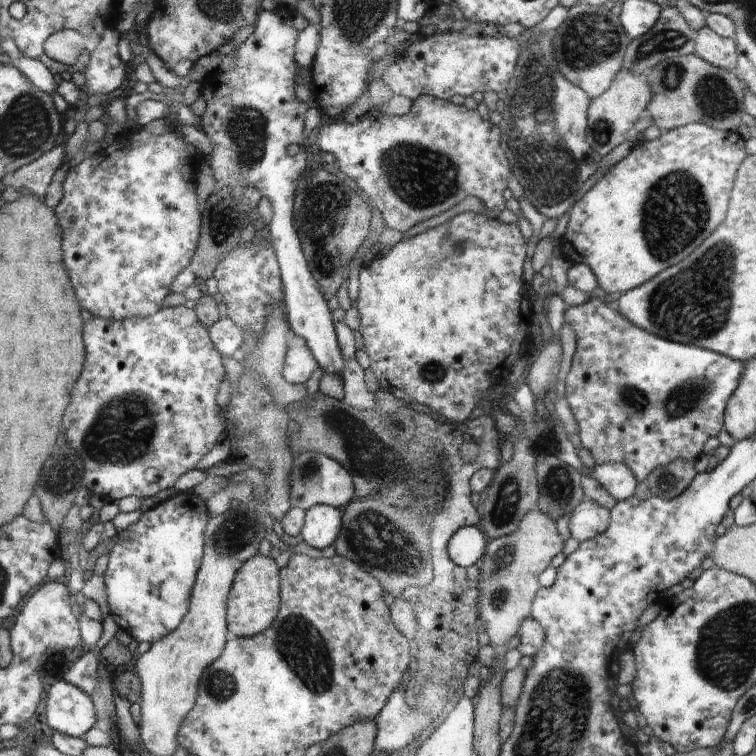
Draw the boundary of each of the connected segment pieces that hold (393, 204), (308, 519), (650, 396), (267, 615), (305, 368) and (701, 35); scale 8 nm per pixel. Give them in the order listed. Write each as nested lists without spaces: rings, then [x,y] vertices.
[[[424,94],[419,95],[418,99],[412,100],[410,112],[406,112],[406,114],[384,115],[372,111],[365,115],[360,122],[356,122],[356,124],[344,124],[344,126],[342,126],[344,134],[340,134],[340,138],[346,138],[346,144],[341,145],[341,148],[333,148],[333,150],[336,152],[336,156],[338,156],[340,170],[342,170],[348,178],[356,180],[356,184],[358,184],[360,190],[362,190],[362,195],[366,196],[366,194],[368,194],[368,196],[366,196],[368,202],[371,202],[371,206],[374,206],[376,211],[381,212],[385,228],[391,228],[398,231],[400,234],[404,234],[418,223],[428,220],[432,218],[432,216],[436,216],[437,214],[440,214],[440,212],[448,210],[448,208],[452,208],[452,206],[455,206],[469,196],[478,198],[478,201],[481,202],[485,208],[490,210],[494,210],[495,208],[504,210],[502,190],[506,188],[506,180],[510,178],[511,164],[510,162],[506,162],[506,158],[504,158],[505,152],[502,152],[503,148],[500,148],[500,142],[498,142],[498,130],[496,130],[496,127],[496,125],[490,124],[490,122],[484,122],[484,120],[478,116],[477,110],[468,110],[464,105],[454,106],[450,101]]]
[[[316,505],[305,512],[301,530],[306,544],[322,550],[335,543],[342,531],[342,510],[329,505]]]
[[[594,296],[588,300],[586,304],[581,306],[572,306],[566,310],[564,321],[571,325],[576,333],[576,353],[572,360],[572,368],[566,376],[566,385],[563,390],[566,392],[565,398],[571,406],[575,420],[578,422],[578,435],[582,442],[582,447],[588,450],[592,458],[596,461],[596,465],[608,465],[611,463],[626,464],[634,477],[640,481],[645,481],[656,468],[664,467],[675,463],[676,461],[692,461],[697,459],[704,453],[706,442],[711,437],[722,430],[722,424],[725,423],[726,407],[732,396],[742,381],[742,375],[746,370],[746,364],[742,361],[733,360],[731,357],[724,357],[718,353],[708,351],[707,349],[692,347],[690,345],[682,345],[674,341],[665,340],[662,337],[656,337],[652,333],[645,332],[638,325],[631,324],[626,317],[622,316],[616,304],[605,302],[601,298]]]
[[[254,555],[238,570],[231,588],[230,598],[227,600],[226,622],[228,622],[231,637],[251,637],[267,630],[278,616],[280,604],[280,578],[278,566],[272,558],[262,558]]]
[[[305,342],[293,343],[287,348],[283,378],[290,384],[306,383],[318,366]]]
[[[711,28],[697,31],[694,55],[702,57],[720,69],[734,70],[738,63],[738,42],[735,38],[720,36]]]

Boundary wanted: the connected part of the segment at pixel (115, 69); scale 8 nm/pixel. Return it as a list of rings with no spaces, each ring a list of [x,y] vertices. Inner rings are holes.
[[[107,27],[98,50],[91,55],[91,62],[85,72],[88,78],[85,96],[97,96],[103,90],[114,92],[122,86],[127,76],[126,65],[118,57],[120,39],[121,33],[118,29]]]

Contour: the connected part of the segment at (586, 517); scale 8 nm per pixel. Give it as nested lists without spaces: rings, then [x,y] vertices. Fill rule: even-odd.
[[[583,501],[576,506],[570,518],[570,533],[573,538],[582,542],[606,531],[610,514],[606,508],[593,501]]]

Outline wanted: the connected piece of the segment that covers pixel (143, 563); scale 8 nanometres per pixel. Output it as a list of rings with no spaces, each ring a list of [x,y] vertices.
[[[182,491],[178,492],[172,498],[168,498],[164,502],[154,506],[154,508],[150,508],[150,510],[146,510],[143,512],[139,518],[139,520],[130,526],[126,530],[122,530],[118,533],[119,540],[118,542],[110,548],[109,554],[109,566],[105,573],[106,582],[108,584],[108,594],[109,594],[109,602],[110,608],[112,608],[113,614],[112,618],[114,618],[114,622],[122,629],[126,634],[129,634],[136,641],[140,642],[158,642],[160,639],[163,639],[164,636],[170,634],[172,631],[175,631],[176,628],[179,627],[180,622],[189,609],[190,604],[190,595],[195,583],[195,580],[198,578],[199,568],[202,566],[202,532],[204,532],[204,526],[206,526],[206,520],[208,520],[208,516],[206,516],[206,504],[204,504],[204,500],[202,500],[198,495],[190,492],[190,491]]]

